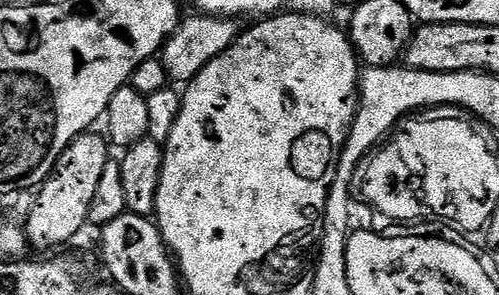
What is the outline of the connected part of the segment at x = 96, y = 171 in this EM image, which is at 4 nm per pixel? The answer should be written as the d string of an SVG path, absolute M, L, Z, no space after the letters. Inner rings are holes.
M86 132L77 137L59 156L57 167L46 182L42 182L36 191L37 199L29 210L29 219L23 222L23 229L30 247L37 250L53 250L56 246L65 246L81 229L89 226L91 199L103 177L103 168L111 160L111 146L97 132Z

